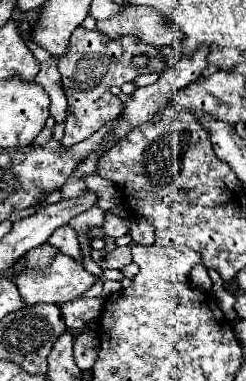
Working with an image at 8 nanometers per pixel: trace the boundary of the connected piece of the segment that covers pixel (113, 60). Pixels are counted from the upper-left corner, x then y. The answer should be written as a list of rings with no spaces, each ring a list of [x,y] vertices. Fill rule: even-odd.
[[[77,27],[71,35],[69,53],[63,55],[63,59],[57,63],[57,67],[63,77],[63,89],[65,89],[65,95],[69,101],[65,137],[61,143],[65,147],[71,147],[71,145],[91,137],[105,123],[117,119],[123,113],[123,103],[111,91],[113,87],[121,87],[127,81],[135,81],[135,77],[139,77],[141,73],[159,73],[165,67],[165,63],[159,59],[157,47],[141,43],[137,37],[125,35],[119,39],[109,39],[97,31],[85,31],[83,27]],[[135,55],[145,55],[149,59],[145,69],[133,65]]]

